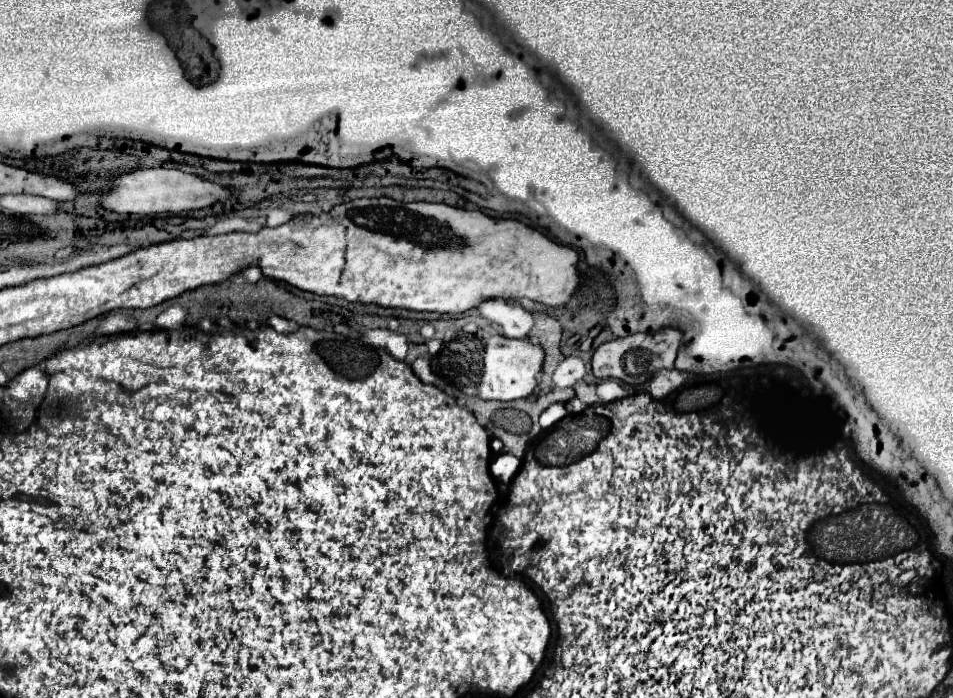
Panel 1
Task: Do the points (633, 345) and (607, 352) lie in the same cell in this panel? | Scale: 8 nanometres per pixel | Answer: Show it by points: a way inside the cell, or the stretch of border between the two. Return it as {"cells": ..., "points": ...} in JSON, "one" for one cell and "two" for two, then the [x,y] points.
{"cells":"one","points":[[616,351]]}

